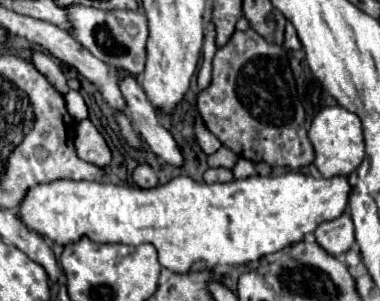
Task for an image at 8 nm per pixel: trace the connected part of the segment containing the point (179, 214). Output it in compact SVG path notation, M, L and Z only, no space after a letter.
M286 172L282 176L250 176L244 180L232 180L226 184L194 182L188 176L172 178L164 186L150 190L104 182L86 180L56 180L34 186L28 190L20 204L18 218L32 232L50 238L52 242L66 246L88 236L96 244L152 244L158 252L158 262L172 272L196 272L214 266L238 266L274 254L294 242L300 242L304 234L314 232L320 222L340 218L348 206L348 194L352 186L348 178L312 178L300 172Z

